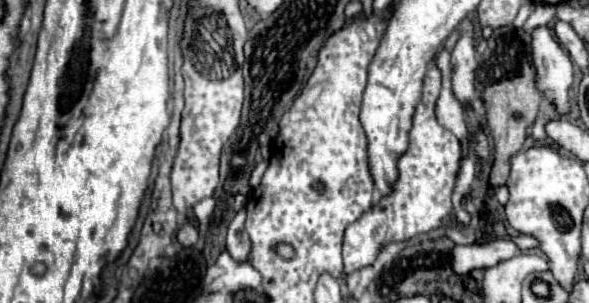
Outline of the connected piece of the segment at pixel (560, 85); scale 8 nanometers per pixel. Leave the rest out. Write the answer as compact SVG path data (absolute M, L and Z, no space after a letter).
M540 25L532 31L532 55L538 89L560 115L566 115L570 111L568 89L572 85L572 61L554 37L552 27Z

